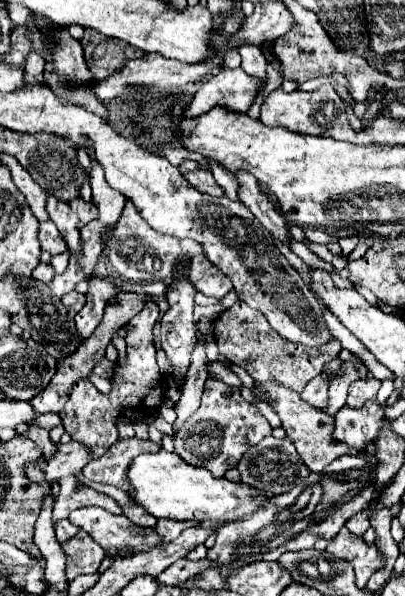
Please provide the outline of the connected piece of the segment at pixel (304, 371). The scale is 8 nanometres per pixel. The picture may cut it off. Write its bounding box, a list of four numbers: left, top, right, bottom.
[215,302,341,392]

